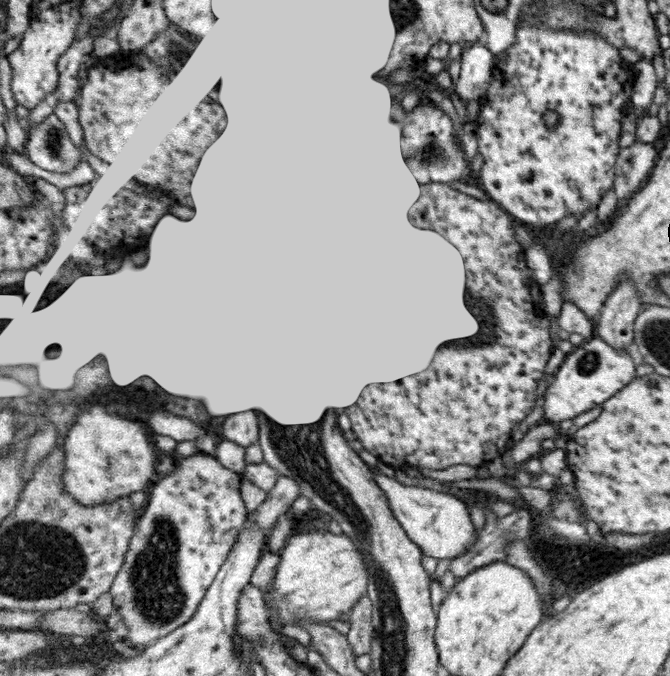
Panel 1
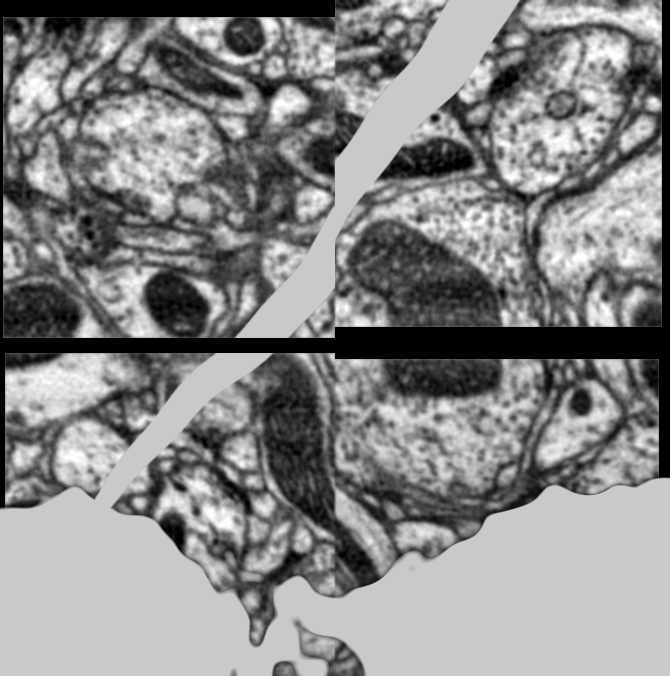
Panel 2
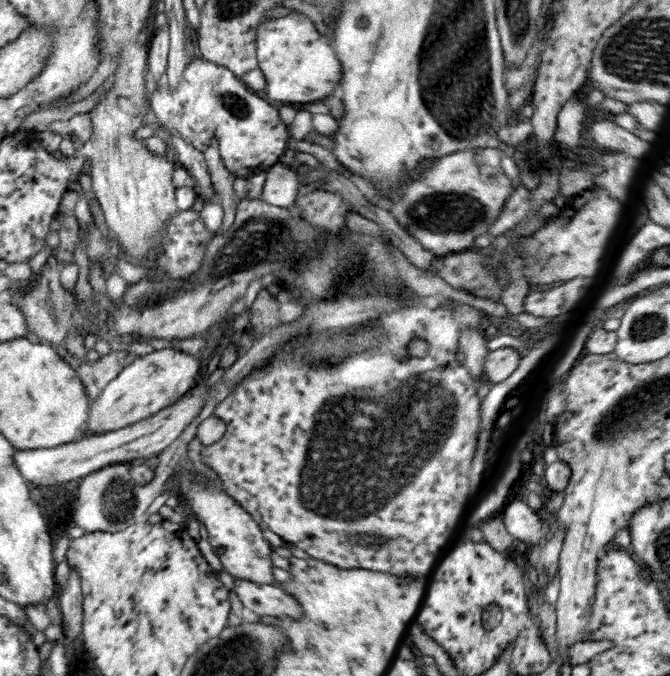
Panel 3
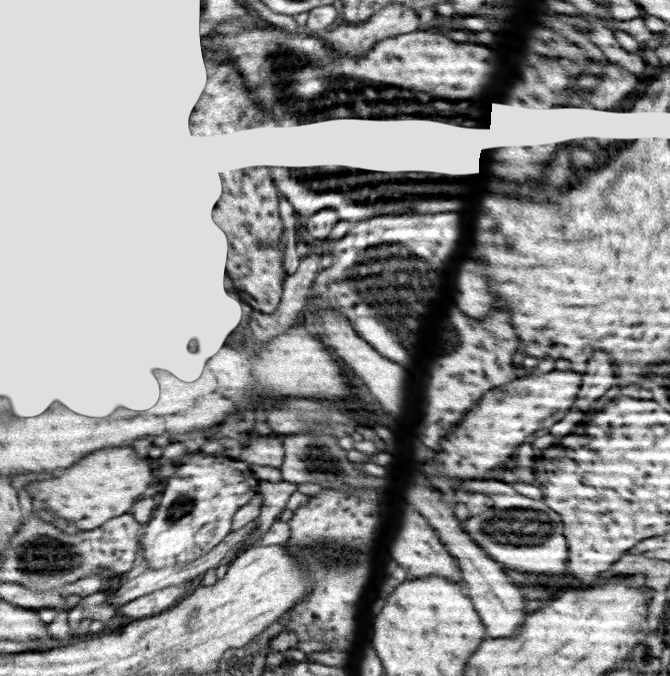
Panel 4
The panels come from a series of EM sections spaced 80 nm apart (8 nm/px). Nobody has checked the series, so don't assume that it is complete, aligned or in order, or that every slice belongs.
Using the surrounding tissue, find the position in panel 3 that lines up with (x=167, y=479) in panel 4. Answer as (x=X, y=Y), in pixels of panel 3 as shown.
(x=276, y=105)

